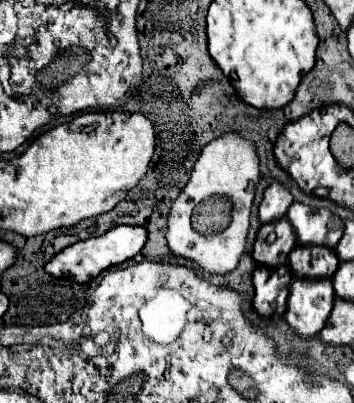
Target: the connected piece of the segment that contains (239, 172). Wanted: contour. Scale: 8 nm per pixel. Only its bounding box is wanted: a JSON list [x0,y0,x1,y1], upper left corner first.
[167,134,259,274]

